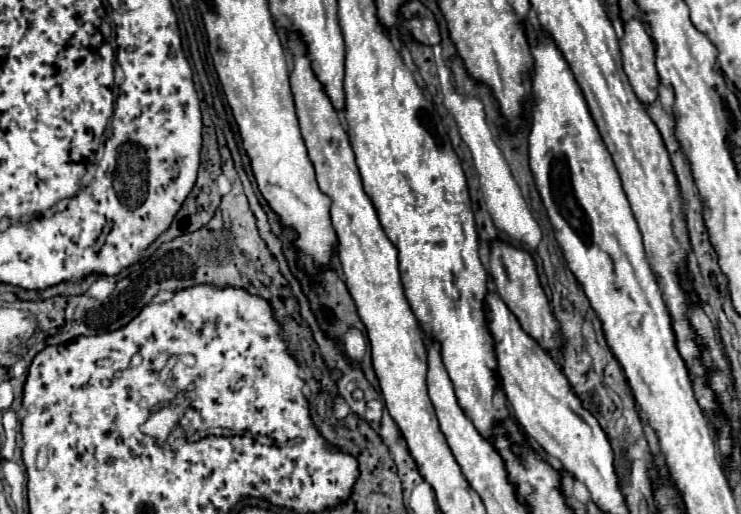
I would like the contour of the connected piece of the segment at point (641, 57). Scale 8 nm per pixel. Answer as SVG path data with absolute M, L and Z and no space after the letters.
M638 18L624 24L624 38L620 40L624 72L634 88L638 100L646 106L658 98L658 76L654 66L654 44Z

